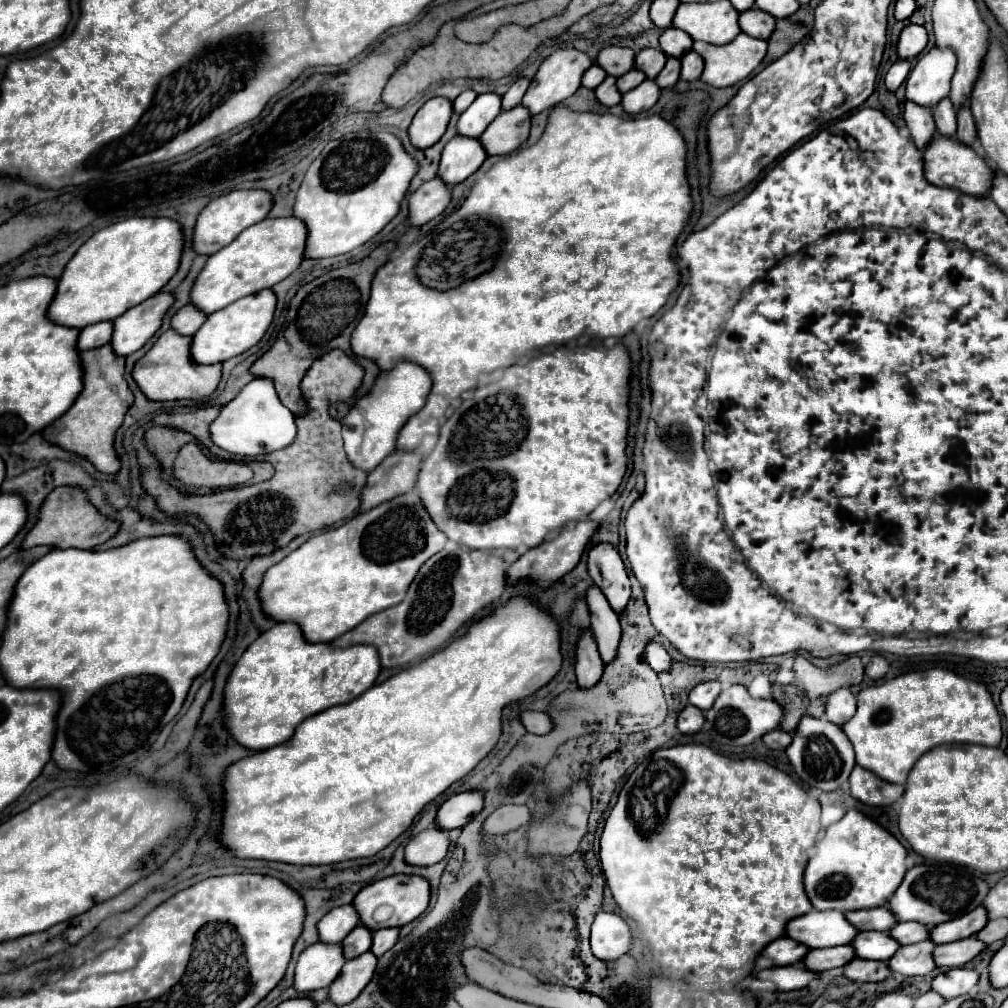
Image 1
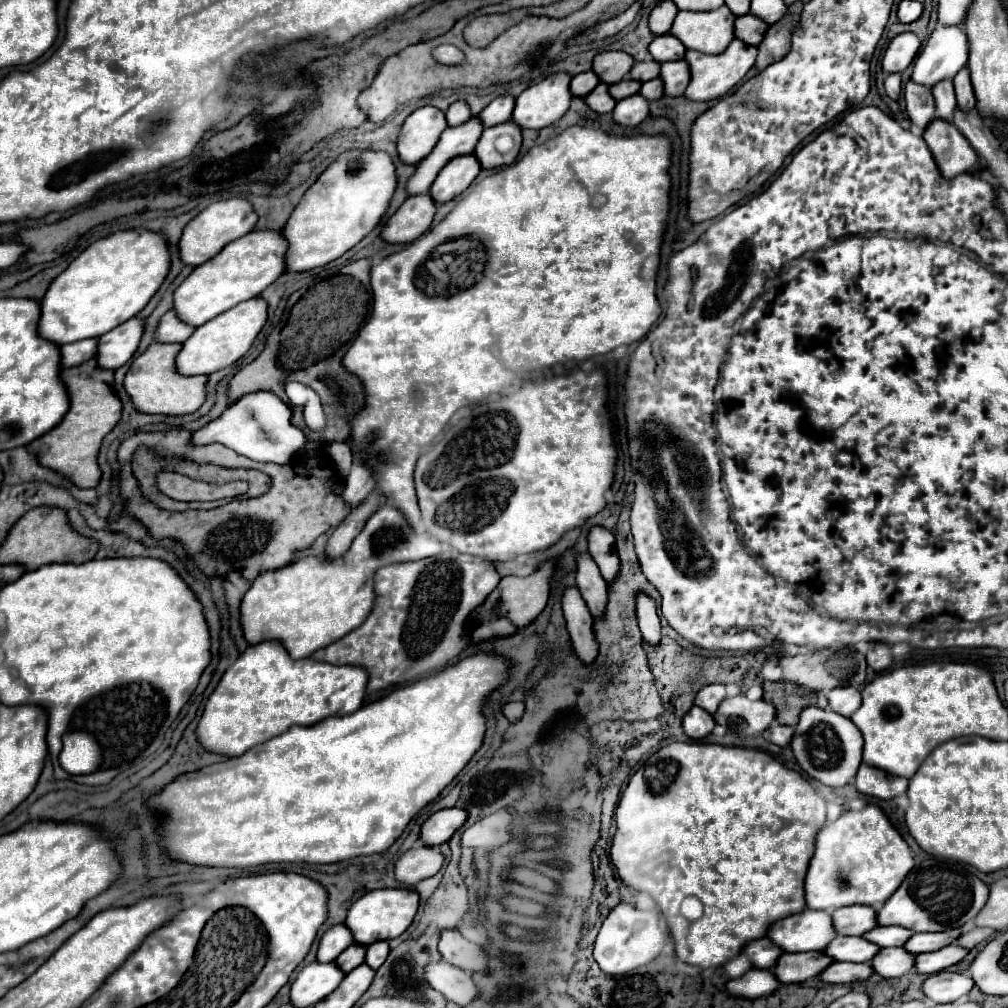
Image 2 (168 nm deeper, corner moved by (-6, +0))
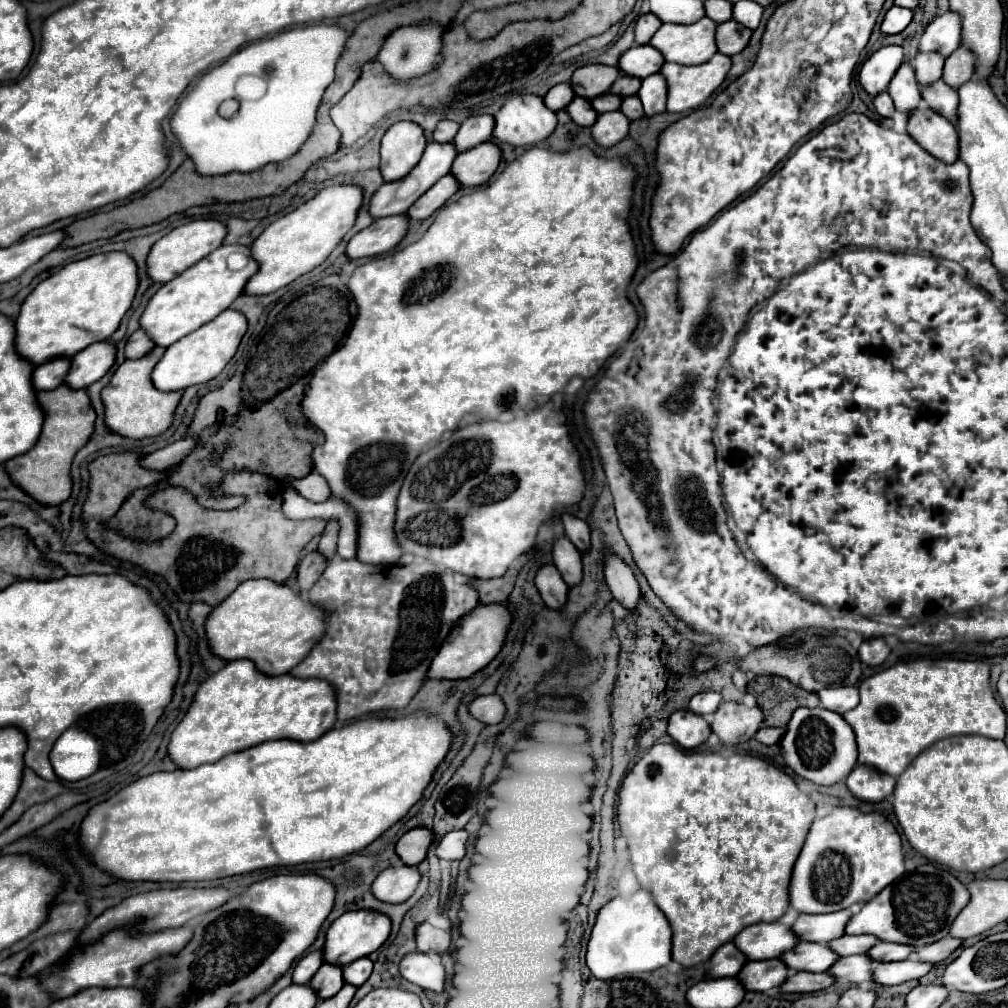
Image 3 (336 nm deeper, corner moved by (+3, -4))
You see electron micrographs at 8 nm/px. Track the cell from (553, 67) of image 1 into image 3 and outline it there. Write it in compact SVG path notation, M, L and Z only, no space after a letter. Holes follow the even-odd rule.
M534 93L514 95L494 115L494 137L514 147L534 145L556 129L556 113L546 107L544 99Z

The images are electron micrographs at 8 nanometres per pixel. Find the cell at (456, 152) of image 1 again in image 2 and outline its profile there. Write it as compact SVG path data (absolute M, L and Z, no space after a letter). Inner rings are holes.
M463 155L463 157L451 159L431 185L431 189L429 189L431 199L435 203L451 201L453 197L461 195L473 183L473 179L479 175L479 171L481 171L481 165L473 155Z

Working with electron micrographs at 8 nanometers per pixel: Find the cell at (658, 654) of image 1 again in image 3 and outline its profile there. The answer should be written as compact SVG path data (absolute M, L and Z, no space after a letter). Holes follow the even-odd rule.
M608 555L606 559L606 579L610 585L610 591L614 595L614 599L628 611L634 611L638 607L640 601L640 587L630 571L630 567L626 563L622 563L622 559Z

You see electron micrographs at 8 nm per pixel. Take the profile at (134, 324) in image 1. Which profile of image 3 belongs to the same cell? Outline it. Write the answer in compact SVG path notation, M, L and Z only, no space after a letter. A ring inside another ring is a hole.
M112 341L92 343L90 347L74 355L66 383L70 383L70 387L74 389L84 389L102 379L114 365L114 359L116 359L116 345Z

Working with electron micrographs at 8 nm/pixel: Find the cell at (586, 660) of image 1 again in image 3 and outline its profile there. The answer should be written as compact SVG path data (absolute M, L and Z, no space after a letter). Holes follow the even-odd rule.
M546 565L538 571L536 575L536 587L544 599L544 603L554 609L560 611L566 601L568 601L568 585L564 583L564 579L560 577L558 569L554 565Z

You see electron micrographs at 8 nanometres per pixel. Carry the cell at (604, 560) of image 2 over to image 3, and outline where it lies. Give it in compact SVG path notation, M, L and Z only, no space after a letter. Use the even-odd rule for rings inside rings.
M562 515L562 523L568 539L578 547L578 551L590 551L590 527L586 521L574 515Z

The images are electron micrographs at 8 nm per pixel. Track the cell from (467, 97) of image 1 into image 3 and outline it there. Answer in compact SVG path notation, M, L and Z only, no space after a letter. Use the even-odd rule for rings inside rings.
M442 119L438 125L436 125L436 129L434 129L434 141L440 141L440 143L444 143L444 141L452 141L454 137L456 137L456 133L458 133L458 123L454 123L454 121L448 121L448 119Z

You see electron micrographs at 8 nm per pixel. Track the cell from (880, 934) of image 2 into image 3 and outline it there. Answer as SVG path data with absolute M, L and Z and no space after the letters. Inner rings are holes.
M844 935L842 939L834 939L834 943L828 943L838 951L838 955L856 955L856 953L868 953L878 939L874 935Z

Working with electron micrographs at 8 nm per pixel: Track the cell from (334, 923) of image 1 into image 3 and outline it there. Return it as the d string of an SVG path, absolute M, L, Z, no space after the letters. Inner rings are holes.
M322 949L304 955L294 969L294 983L308 983L314 977L314 973L320 969L322 963L324 963L324 951Z

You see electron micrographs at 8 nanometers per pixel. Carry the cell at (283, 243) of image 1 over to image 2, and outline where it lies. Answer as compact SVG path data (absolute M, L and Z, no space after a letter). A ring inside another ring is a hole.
M251 231L237 241L231 241L223 251L219 251L207 263L195 267L189 277L175 289L173 293L173 311L179 321L201 327L213 317L225 313L241 301L257 297L263 289L267 289L279 275L285 273L285 251L287 241L281 231Z

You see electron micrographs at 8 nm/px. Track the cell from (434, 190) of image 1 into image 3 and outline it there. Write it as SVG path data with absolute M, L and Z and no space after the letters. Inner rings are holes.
M392 215L376 219L370 227L356 233L348 247L346 255L352 259L358 257L374 257L396 249L396 245L406 237L410 229L408 215Z

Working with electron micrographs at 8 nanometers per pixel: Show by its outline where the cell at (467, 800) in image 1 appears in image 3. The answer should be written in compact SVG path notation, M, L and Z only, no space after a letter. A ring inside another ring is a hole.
M414 827L400 837L396 843L396 853L406 865L418 865L424 857L428 847L434 843L434 831L428 827Z

